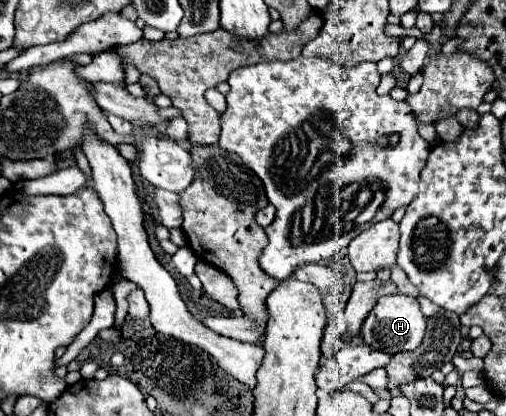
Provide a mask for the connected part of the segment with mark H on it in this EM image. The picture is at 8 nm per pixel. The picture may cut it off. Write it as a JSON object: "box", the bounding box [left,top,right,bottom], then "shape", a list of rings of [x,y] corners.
{"box":[361,295,427,355],"shape":[[[385,295],[377,301],[375,309],[369,313],[367,321],[363,323],[361,329],[361,337],[367,345],[371,345],[373,349],[379,349],[383,353],[395,355],[401,351],[413,351],[421,345],[423,335],[425,335],[425,327],[427,327],[427,319],[419,309],[419,303],[415,297],[409,295]]]}

